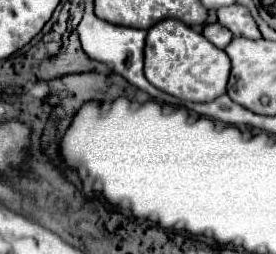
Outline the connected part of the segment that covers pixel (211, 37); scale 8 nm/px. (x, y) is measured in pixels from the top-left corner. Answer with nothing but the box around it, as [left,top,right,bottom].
[203,24,233,50]

